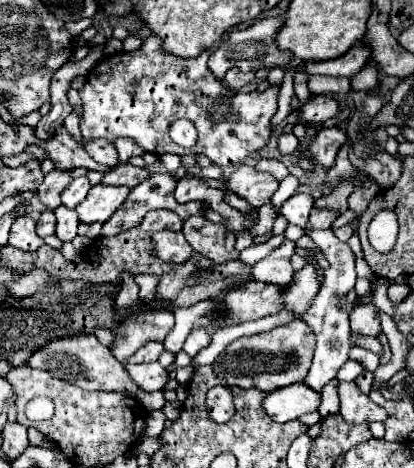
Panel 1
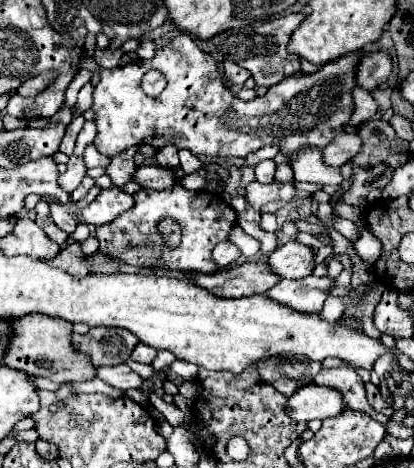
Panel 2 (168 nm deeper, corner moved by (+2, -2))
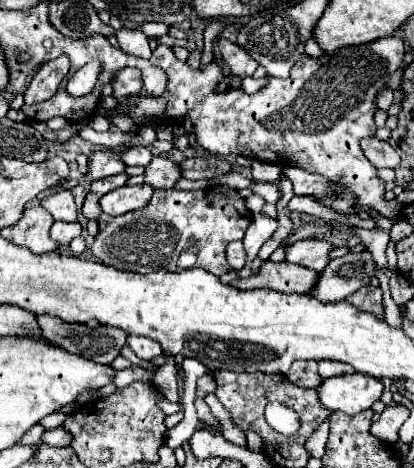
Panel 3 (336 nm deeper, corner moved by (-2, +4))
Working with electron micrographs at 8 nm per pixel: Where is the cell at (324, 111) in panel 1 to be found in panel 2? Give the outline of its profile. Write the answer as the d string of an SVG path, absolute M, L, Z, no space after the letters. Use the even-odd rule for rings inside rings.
M189 34L177 36L169 46L161 48L153 60L137 60L135 64L127 64L123 68L105 69L96 63L94 58L82 55L81 68L91 74L99 74L101 82L93 92L93 112L97 114L97 136L95 148L105 156L115 156L137 144L153 144L155 148L163 148L165 144L175 144L177 148L191 150L193 156L213 156L213 158L245 158L251 152L257 152L263 146L277 146L281 154L293 156L293 172L297 182L319 182L319 184L343 184L343 176L339 168L333 168L323 162L325 146L339 134L345 132L345 126L351 120L355 110L353 104L353 88L357 86L357 66L363 52L347 54L329 64L323 64L315 74L295 74L283 84L275 84L269 88L265 96L253 98L249 102L237 98L221 78L221 72L211 58L211 54L197 48ZM147 70L159 70L167 78L167 86L161 92L161 98L149 98L141 88L141 78Z

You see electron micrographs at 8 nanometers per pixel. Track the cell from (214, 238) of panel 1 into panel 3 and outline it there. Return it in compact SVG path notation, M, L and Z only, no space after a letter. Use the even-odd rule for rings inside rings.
M235 240L235 242L231 242L227 246L227 262L235 270L243 268L243 264L245 264L245 250L243 250L243 242L241 240Z

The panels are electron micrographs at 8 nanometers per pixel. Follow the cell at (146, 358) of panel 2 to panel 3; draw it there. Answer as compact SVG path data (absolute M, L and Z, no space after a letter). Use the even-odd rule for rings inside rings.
M129 336L127 338L127 346L143 360L153 360L159 354L163 354L159 342L155 342L153 338L143 338L143 336Z

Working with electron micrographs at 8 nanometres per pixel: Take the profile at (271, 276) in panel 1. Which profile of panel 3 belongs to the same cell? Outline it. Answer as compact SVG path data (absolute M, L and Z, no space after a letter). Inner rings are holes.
M297 240L291 242L289 246L285 246L285 260L291 264L299 264L311 270L323 270L329 262L327 254L333 246L325 240Z

